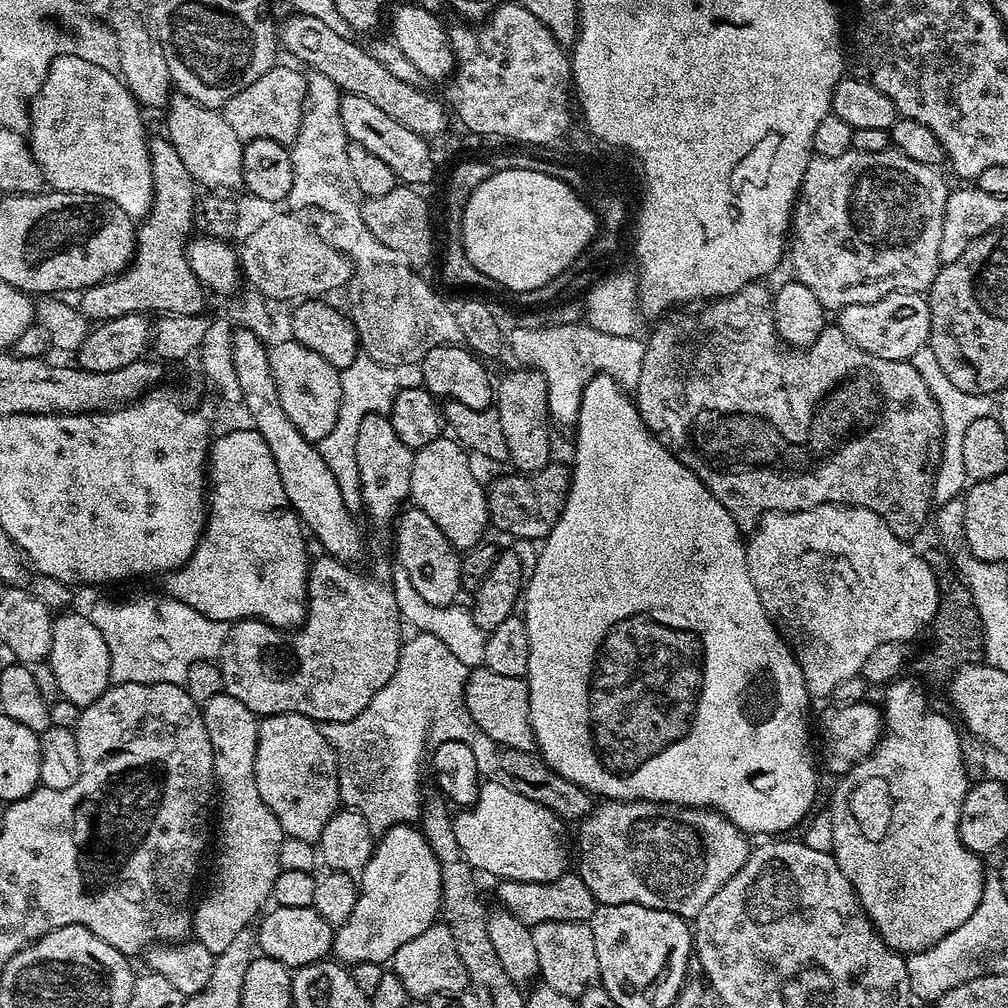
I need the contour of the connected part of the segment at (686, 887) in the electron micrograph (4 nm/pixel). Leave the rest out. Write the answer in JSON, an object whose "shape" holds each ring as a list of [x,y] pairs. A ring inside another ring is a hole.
{"shape":[[[604,800],[579,821],[578,874],[597,904],[637,904],[695,918],[718,890],[748,861],[749,837],[721,812],[653,800]]]}

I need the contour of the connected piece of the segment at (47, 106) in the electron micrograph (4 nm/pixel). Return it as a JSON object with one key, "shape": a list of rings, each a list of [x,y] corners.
{"shape":[[[54,58],[30,105],[30,143],[45,185],[53,192],[99,196],[126,210],[133,220],[143,221],[152,208],[152,156],[148,153],[150,136],[144,133],[143,114],[141,105],[117,73],[102,70],[102,66],[86,62],[86,58]]]}

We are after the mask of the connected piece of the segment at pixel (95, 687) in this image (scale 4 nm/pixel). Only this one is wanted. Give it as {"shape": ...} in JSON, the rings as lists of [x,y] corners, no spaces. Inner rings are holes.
{"shape":[[[65,611],[57,615],[52,622],[52,645],[46,663],[54,670],[61,697],[80,709],[90,706],[112,684],[110,674],[110,650],[102,638],[102,630],[94,626],[83,611]],[[65,615],[65,616],[64,616]]]}

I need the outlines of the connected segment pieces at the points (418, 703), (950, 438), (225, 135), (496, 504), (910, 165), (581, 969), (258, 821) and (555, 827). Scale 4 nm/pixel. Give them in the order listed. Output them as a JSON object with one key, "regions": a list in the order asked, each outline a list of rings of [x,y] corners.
{"regions":[[[[422,636],[416,638],[418,639],[410,643],[407,641],[403,645],[398,666],[395,667],[390,682],[378,690],[374,698],[370,698],[370,706],[366,706],[366,710],[362,710],[358,718],[350,718],[350,722],[320,724],[320,732],[336,751],[341,805],[362,814],[362,818],[366,818],[366,822],[376,834],[383,834],[387,828],[393,828],[396,824],[419,821],[422,807],[420,760],[429,737],[437,743],[458,741],[470,746],[474,752],[474,762],[482,776],[492,776],[499,771],[498,745],[479,729],[466,707],[465,684],[470,668],[458,660],[446,646],[427,642]]],[[[931,346],[919,348],[913,354],[910,362],[914,366],[914,370],[918,370],[918,374],[922,374],[922,378],[926,378],[926,382],[938,402],[944,423],[942,451],[938,457],[938,471],[935,473],[932,486],[932,495],[935,503],[939,505],[954,494],[959,496],[957,489],[966,488],[969,483],[966,474],[966,461],[962,458],[962,449],[966,446],[966,430],[973,422],[978,422],[978,418],[993,415],[994,400],[991,395],[983,396],[982,394],[970,394],[966,390],[958,390],[958,386],[954,386],[954,382],[950,382],[950,378],[946,378],[946,370],[942,370],[938,357],[935,356]]],[[[173,95],[167,105],[168,132],[166,138],[178,150],[178,158],[182,158],[186,170],[190,170],[193,181],[197,185],[205,184],[208,190],[232,190],[240,188],[242,178],[242,154],[245,141],[234,134],[230,122],[226,122],[223,111],[207,108],[194,102],[188,96]]],[[[549,462],[535,472],[500,476],[487,485],[488,519],[493,529],[509,532],[509,537],[543,541],[558,522],[572,484],[572,474],[567,463]]],[[[853,150],[842,154],[838,158],[822,158],[813,155],[812,160],[806,166],[806,174],[800,183],[800,194],[796,198],[796,207],[792,210],[790,257],[793,262],[793,269],[797,271],[796,279],[802,282],[802,286],[810,286],[810,290],[814,290],[814,298],[818,298],[818,302],[824,309],[839,310],[862,302],[878,302],[878,298],[882,298],[891,292],[927,293],[942,267],[940,262],[942,222],[946,214],[946,202],[950,191],[950,184],[947,184],[936,172],[939,171],[933,165],[914,162],[914,158],[906,158],[906,154],[895,150],[885,150],[883,152],[858,152]]],[[[542,922],[531,925],[531,930],[541,981],[560,994],[579,999],[582,988],[595,983],[599,977],[591,923]]],[[[225,691],[207,700],[202,705],[202,711],[206,722],[206,734],[210,738],[214,754],[214,784],[218,789],[218,804],[220,800],[220,845],[216,848],[216,877],[213,878],[208,893],[197,904],[195,901],[190,919],[191,935],[195,943],[204,946],[209,954],[215,954],[226,950],[233,938],[243,928],[249,927],[253,923],[252,919],[255,921],[265,911],[264,903],[267,905],[272,899],[274,878],[278,878],[282,870],[278,862],[278,846],[286,837],[278,818],[268,809],[266,802],[262,802],[262,794],[258,794],[254,778],[254,754],[258,746],[256,713],[242,706],[238,698],[229,696]]],[[[488,780],[481,783],[478,798],[474,803],[469,805],[466,809],[463,809],[459,815],[456,814],[453,819],[453,826],[455,828],[455,841],[458,842],[459,848],[464,854],[465,860],[469,865],[476,869],[477,871],[484,870],[488,874],[496,876],[497,879],[512,880],[512,881],[542,881],[548,883],[552,880],[556,880],[558,877],[563,876],[567,871],[568,865],[566,862],[568,860],[568,854],[566,852],[566,840],[564,838],[564,822],[562,819],[556,815],[548,808],[542,806],[540,803],[531,802],[524,795],[518,794],[511,788],[511,785],[507,783],[492,782],[496,780]]]]}

